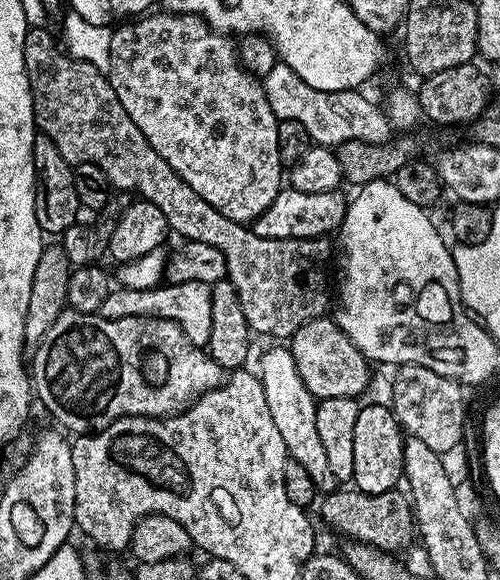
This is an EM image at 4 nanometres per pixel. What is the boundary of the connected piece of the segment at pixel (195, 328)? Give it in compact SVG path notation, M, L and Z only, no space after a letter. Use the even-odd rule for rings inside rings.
M208 282L162 284L146 290L139 288L110 289L99 311L103 318L153 317L178 322L185 335L196 346L208 347L211 340L211 286Z

